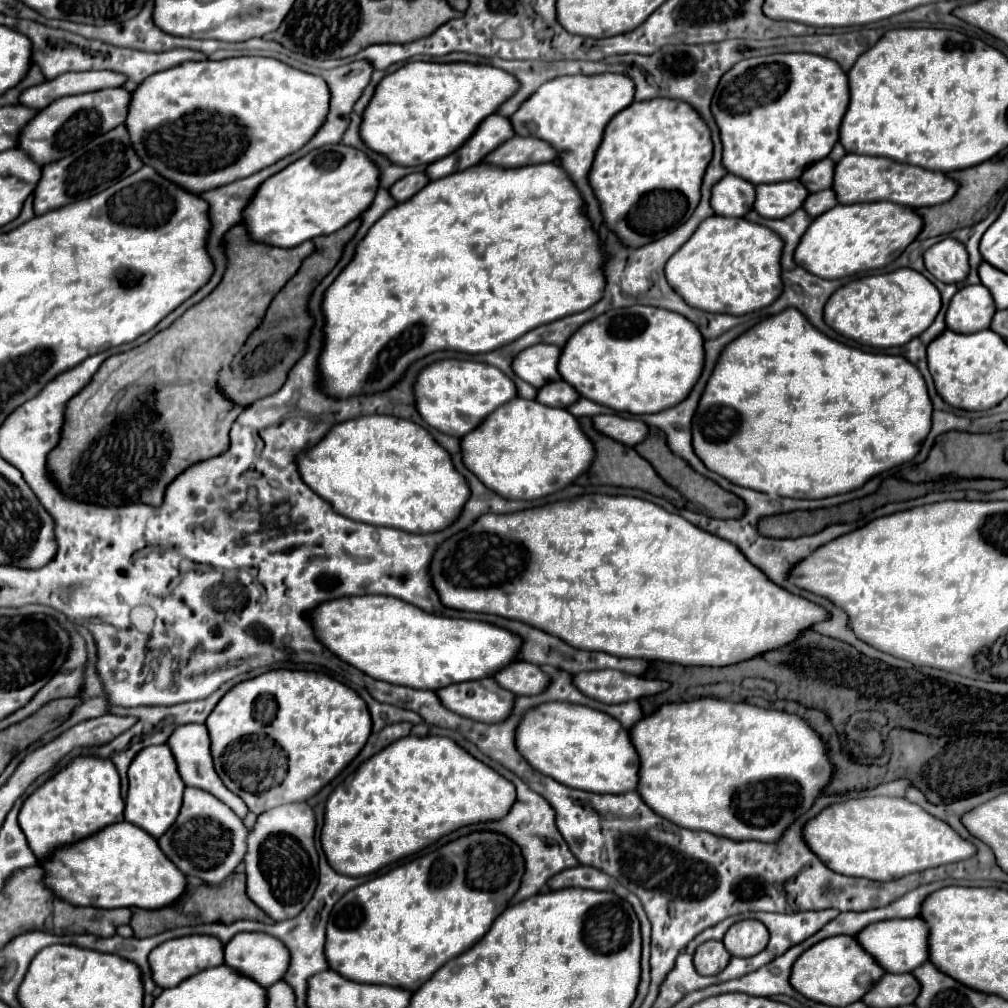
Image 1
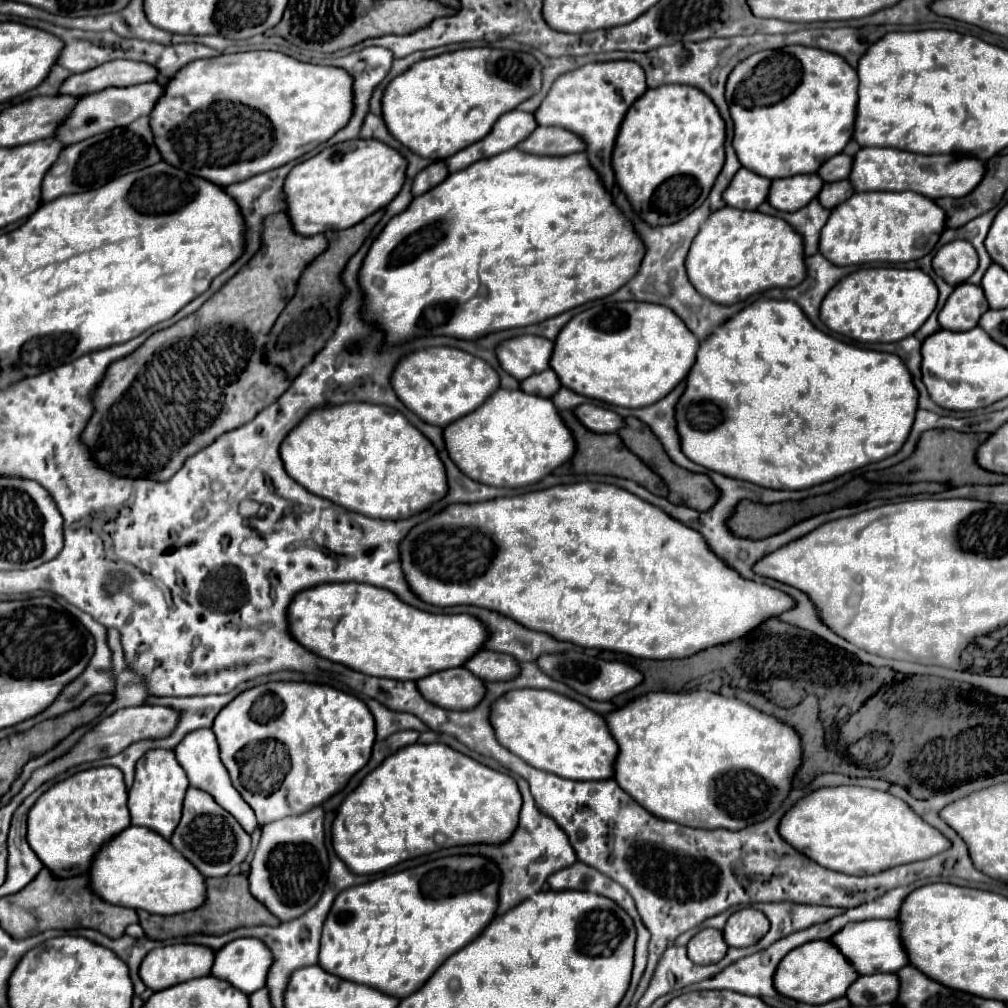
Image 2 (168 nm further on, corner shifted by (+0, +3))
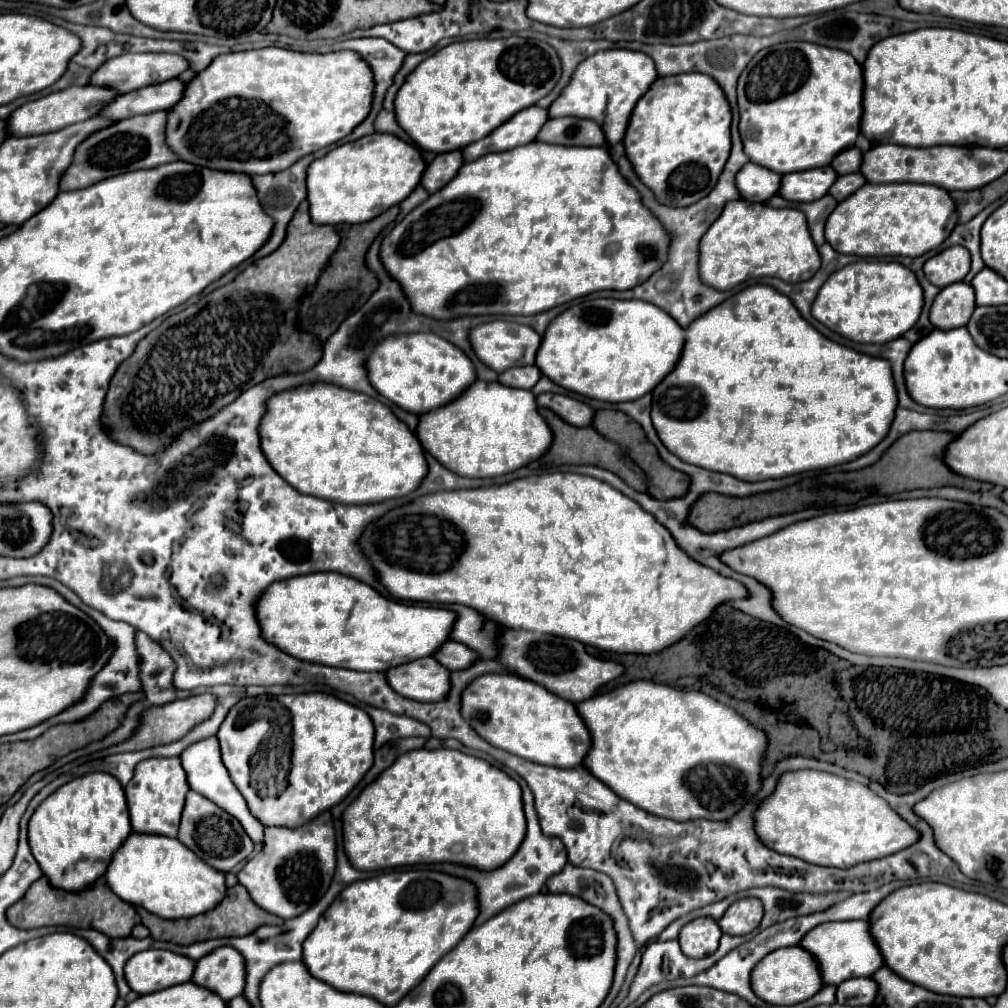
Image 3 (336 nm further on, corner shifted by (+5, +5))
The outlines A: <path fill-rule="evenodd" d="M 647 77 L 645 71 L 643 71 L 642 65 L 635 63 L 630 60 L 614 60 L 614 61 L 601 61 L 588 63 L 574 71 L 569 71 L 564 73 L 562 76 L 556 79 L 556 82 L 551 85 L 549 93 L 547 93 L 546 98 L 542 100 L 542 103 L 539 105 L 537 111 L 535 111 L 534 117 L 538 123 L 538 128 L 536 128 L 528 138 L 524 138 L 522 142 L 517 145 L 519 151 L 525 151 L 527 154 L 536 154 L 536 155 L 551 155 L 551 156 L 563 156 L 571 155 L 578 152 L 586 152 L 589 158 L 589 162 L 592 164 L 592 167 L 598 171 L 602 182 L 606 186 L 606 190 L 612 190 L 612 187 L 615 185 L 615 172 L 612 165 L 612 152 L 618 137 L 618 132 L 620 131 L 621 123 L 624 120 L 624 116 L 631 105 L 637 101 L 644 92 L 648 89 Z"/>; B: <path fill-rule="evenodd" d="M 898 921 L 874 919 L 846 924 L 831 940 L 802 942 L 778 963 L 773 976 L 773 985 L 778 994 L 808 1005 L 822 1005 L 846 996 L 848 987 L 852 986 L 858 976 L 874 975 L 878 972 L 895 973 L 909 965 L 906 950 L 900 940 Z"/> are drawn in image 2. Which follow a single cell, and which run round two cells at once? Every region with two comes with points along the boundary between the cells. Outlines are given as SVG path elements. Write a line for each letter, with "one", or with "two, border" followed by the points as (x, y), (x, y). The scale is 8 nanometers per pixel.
A: two, border (539, 126), (562, 126), (575, 132), (585, 143), (585, 151)
B: two, border (830, 940), (836, 950), (858, 975)

